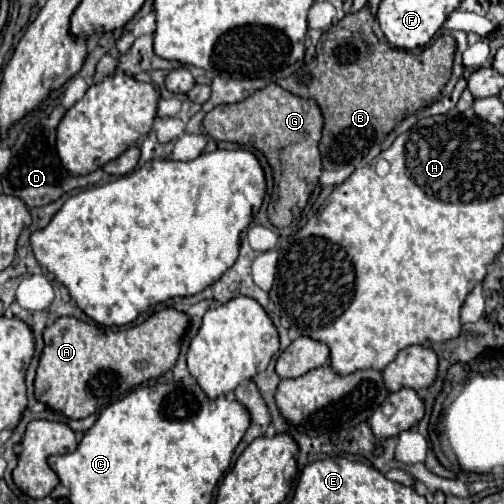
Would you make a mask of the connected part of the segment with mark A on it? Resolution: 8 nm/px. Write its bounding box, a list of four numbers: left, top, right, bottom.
[35,308,189,420]

